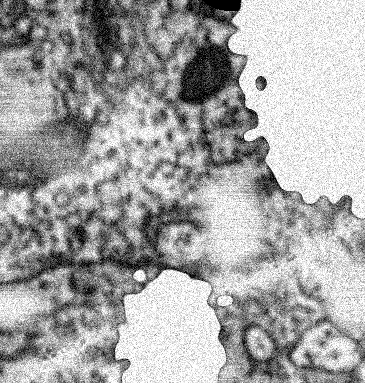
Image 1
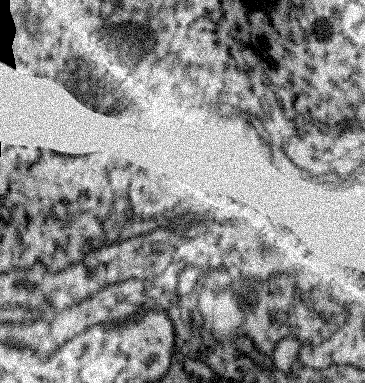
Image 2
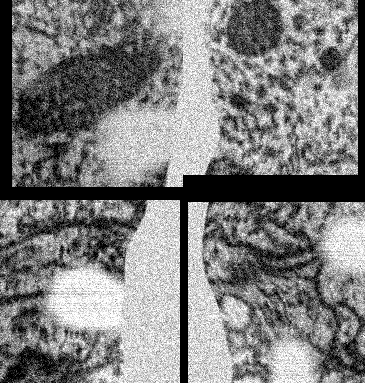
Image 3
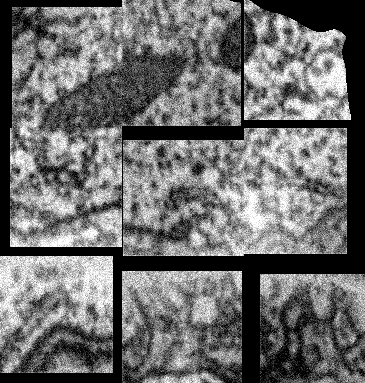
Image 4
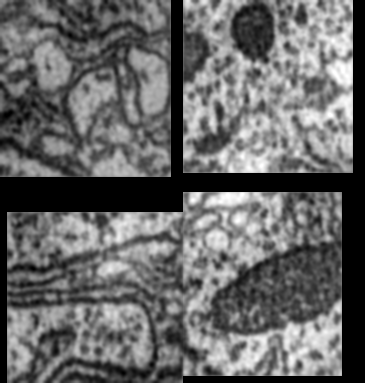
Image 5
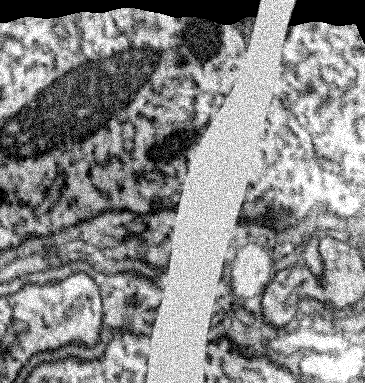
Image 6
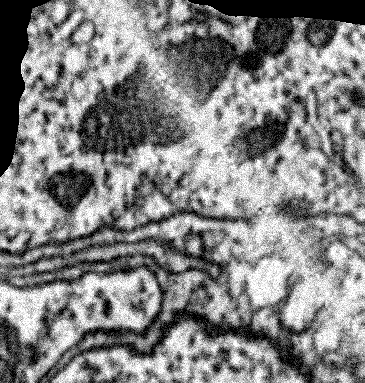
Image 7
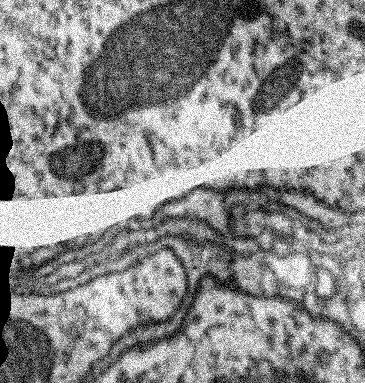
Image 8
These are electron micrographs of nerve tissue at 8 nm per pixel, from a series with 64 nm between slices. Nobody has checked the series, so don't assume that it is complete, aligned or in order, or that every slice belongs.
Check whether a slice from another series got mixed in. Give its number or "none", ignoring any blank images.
none

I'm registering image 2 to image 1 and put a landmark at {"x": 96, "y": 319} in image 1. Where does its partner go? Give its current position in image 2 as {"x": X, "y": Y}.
{"x": 142, "y": 296}

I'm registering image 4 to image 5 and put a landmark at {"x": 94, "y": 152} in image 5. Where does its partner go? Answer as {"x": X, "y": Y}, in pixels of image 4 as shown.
{"x": 304, "y": 369}

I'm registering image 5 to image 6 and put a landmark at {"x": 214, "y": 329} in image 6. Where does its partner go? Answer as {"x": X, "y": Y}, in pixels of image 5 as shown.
{"x": 13, "y": 120}

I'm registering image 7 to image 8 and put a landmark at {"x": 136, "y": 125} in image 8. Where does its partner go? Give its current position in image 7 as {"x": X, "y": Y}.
{"x": 134, "y": 159}

